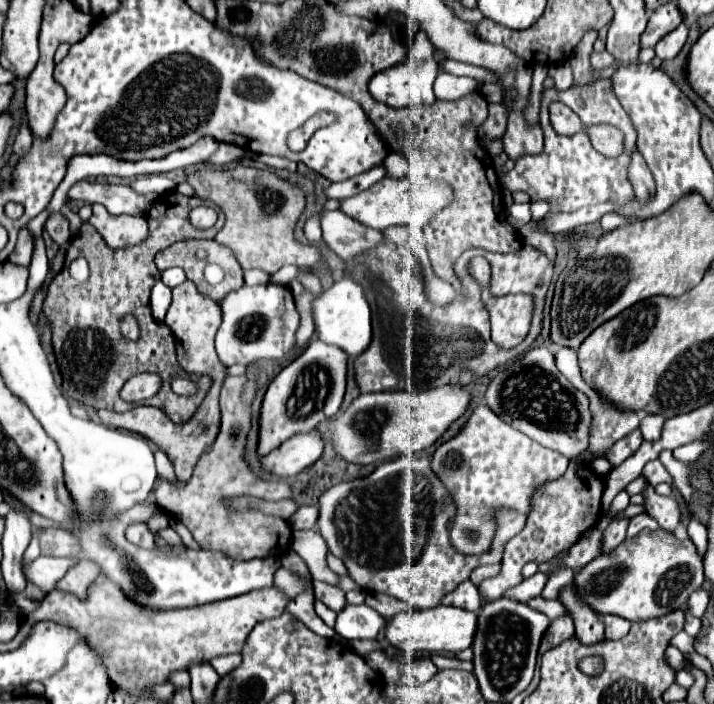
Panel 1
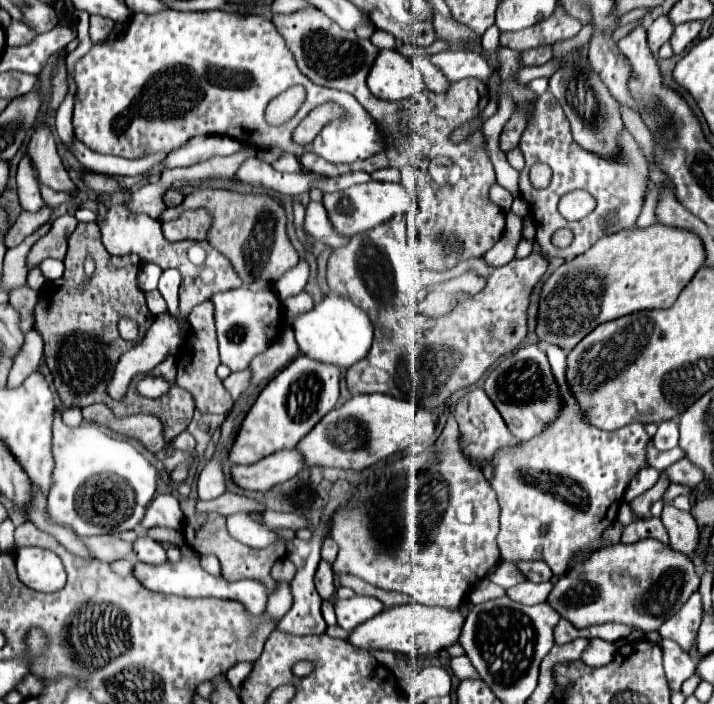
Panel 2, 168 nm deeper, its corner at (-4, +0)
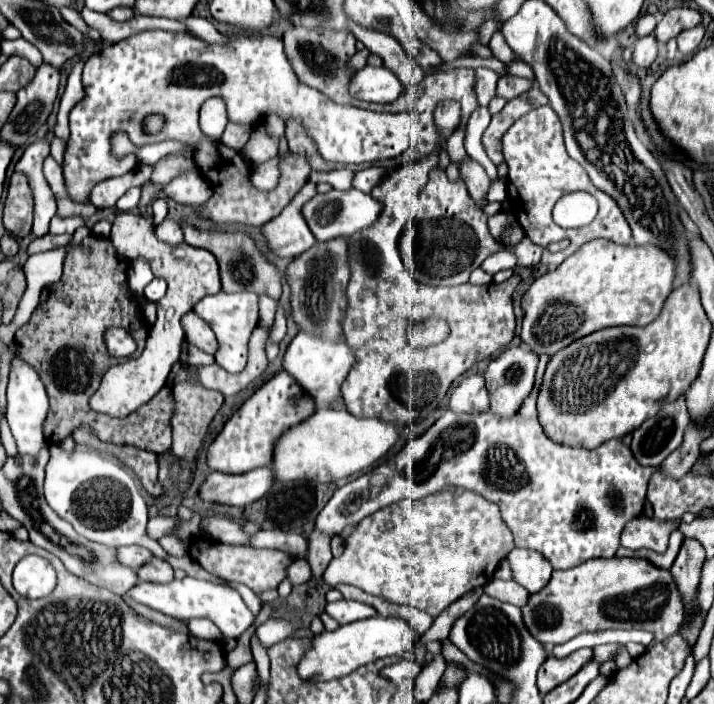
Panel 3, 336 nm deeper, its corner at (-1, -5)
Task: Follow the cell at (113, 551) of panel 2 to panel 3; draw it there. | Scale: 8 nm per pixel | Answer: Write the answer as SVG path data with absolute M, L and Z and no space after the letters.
M125 546L125 548L117 548L117 558L123 562L123 564L129 564L129 568L141 568L145 566L153 554L151 550L143 548L143 546Z

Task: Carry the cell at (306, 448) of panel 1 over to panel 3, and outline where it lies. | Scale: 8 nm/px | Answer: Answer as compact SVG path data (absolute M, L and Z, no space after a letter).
M255 468L245 474L221 474L211 472L199 488L199 496L205 502L217 502L227 506L247 506L259 500L273 484L271 468Z

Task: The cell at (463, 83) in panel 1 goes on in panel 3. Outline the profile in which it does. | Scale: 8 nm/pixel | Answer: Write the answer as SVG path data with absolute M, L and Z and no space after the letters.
M349 20L349 26L351 26L353 36L357 40L361 40L369 52L381 56L383 66L389 68L405 86L411 86L411 84L417 84L423 80L423 76L425 76L423 68L413 66L409 56L405 56L405 50L401 48L401 44L397 40L393 40L393 36L355 26L355 24L351 24L351 20Z

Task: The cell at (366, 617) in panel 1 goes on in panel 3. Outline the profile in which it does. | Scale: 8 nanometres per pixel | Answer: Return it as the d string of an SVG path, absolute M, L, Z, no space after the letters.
M337 600L337 602L329 602L325 606L325 612L335 618L339 624L349 624L349 622L357 622L357 620L365 620L377 614L377 610L369 604L363 602L355 602L355 600Z

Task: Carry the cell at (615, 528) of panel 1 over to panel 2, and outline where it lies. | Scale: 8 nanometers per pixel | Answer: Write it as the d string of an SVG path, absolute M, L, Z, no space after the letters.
M660 473L658 483L656 483L650 491L646 491L644 495L636 497L634 501L630 501L630 509L632 509L632 513L634 513L638 519L646 517L646 515L650 513L652 503L660 501L660 497L664 495L664 491L666 491L666 487L668 487L668 485L670 485L670 483L668 483L668 479L664 479L664 473Z

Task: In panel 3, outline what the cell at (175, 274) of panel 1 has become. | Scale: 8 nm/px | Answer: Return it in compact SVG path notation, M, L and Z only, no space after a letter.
M153 278L151 284L145 286L145 292L143 296L149 300L149 302L157 302L159 298L163 298L167 292L167 284L161 280L161 278Z

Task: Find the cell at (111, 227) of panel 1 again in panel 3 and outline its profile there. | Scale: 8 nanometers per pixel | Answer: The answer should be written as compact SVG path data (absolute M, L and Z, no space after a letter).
M119 214L111 228L111 242L117 248L119 254L127 258L147 258L151 262L151 270L157 278L163 278L167 282L165 296L157 302L157 322L153 324L143 354L135 360L123 360L107 370L107 374L101 380L99 390L91 396L89 406L95 412L113 416L113 418L125 418L131 412L135 412L139 406L149 402L167 382L167 376L173 368L173 364L179 360L181 342L185 338L185 332L181 328L181 316L193 310L193 306L207 294L217 294L221 290L219 282L219 266L211 252L199 250L189 244L177 244L169 246L155 238L153 232L153 220L145 218L141 214Z

